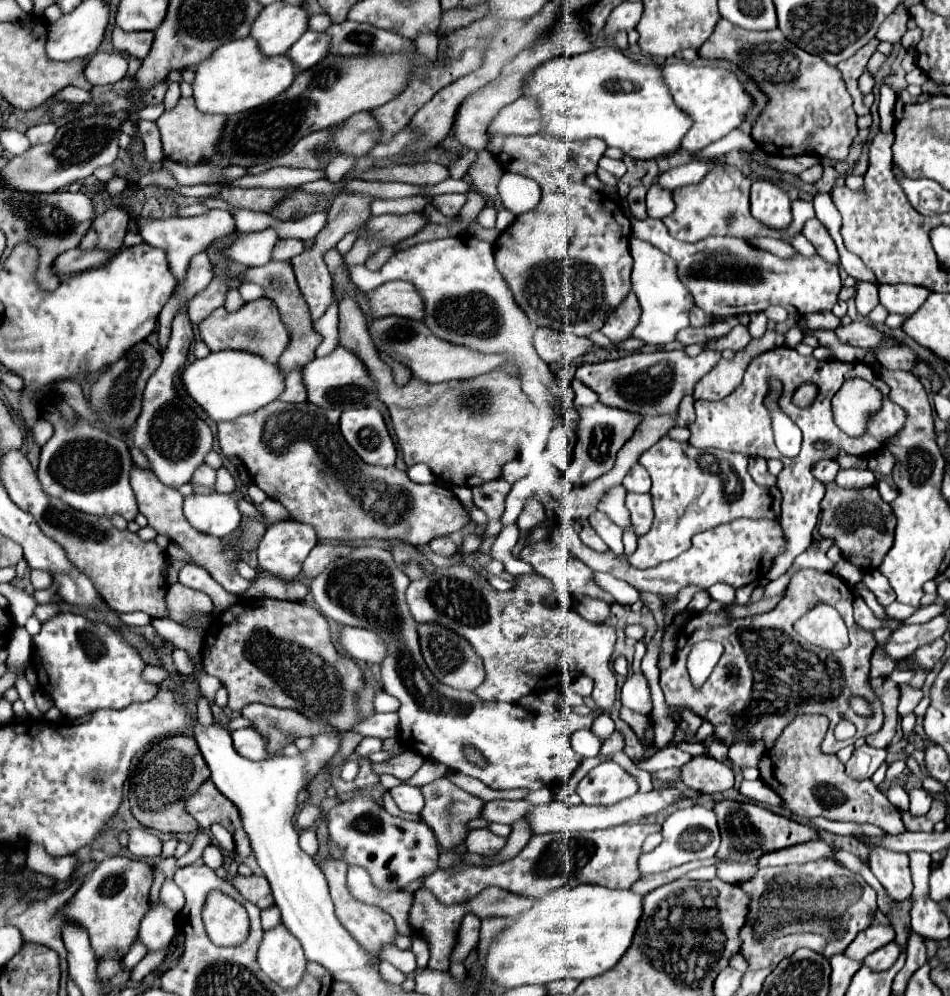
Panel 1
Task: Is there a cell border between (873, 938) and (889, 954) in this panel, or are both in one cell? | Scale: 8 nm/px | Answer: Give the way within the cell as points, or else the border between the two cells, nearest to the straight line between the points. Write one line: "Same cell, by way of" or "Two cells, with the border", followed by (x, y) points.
Two cells, with the border (863, 962), (867, 959), (868, 955), (895, 940)

